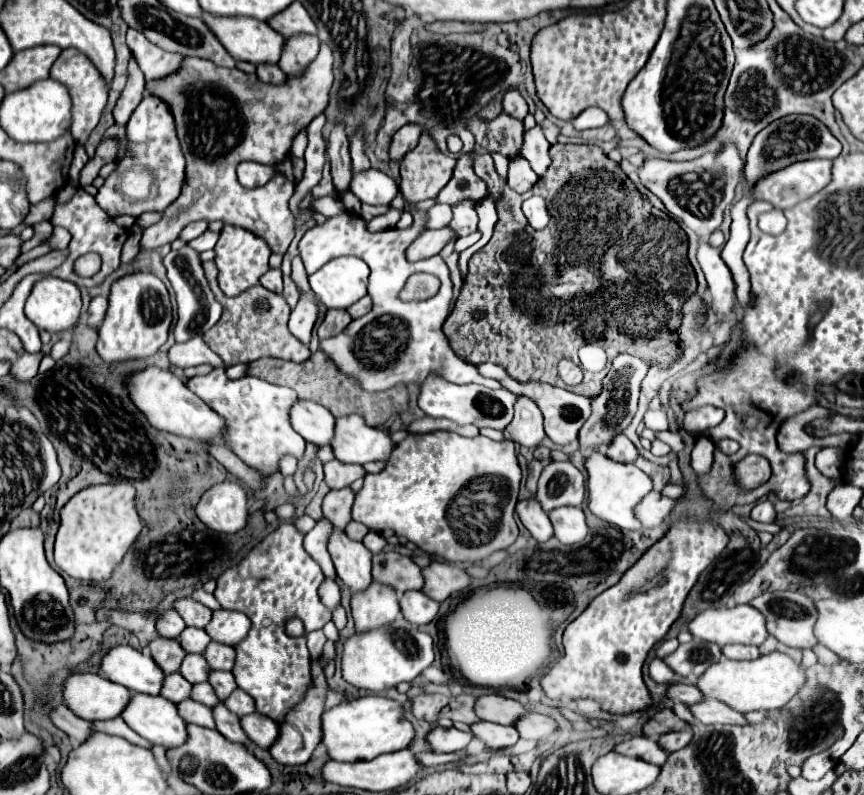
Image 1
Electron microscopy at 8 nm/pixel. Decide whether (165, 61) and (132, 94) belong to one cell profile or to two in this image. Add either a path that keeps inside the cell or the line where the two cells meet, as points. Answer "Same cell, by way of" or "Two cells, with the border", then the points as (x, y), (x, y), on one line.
Two cells, with the border (132, 56), (135, 57), (135, 59), (137, 60), (137, 65), (140, 67), (140, 70), (144, 73), (146, 84)

